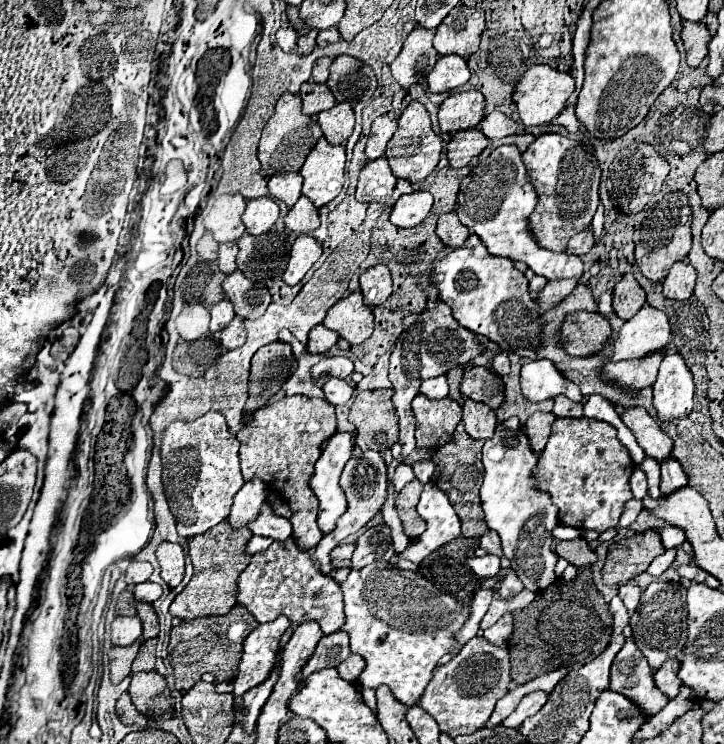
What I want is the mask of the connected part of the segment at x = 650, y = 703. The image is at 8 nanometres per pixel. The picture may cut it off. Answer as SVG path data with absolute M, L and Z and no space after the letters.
M626 639L612 663L610 689L634 699L634 703L640 705L646 715L656 715L668 703L666 695L654 685L648 661L632 639Z

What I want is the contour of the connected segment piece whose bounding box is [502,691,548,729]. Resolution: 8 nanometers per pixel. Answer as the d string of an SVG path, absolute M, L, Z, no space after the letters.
M534 691L534 693L528 693L522 701L520 701L520 705L518 705L518 709L510 715L510 717L506 717L504 721L502 721L502 725L504 727L520 727L522 725L522 721L526 719L526 717L532 717L534 713L538 713L542 707L544 707L544 703L548 701L548 693L546 691Z

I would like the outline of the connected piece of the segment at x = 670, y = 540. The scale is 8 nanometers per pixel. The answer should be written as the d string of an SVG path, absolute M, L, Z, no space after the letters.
M662 527L662 529L658 529L658 531L660 531L660 535L662 535L662 541L664 541L664 547L666 547L666 549L676 549L676 547L680 547L680 545L686 541L684 529Z

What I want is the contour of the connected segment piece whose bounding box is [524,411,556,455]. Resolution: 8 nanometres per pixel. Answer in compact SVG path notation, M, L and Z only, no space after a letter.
M538 411L538 413L530 415L530 419L526 421L524 431L526 431L526 435L530 439L530 447L532 447L532 451L536 455L540 455L542 449L546 447L548 437L550 437L550 425L552 425L554 419L556 419L554 413L542 413L542 411Z

